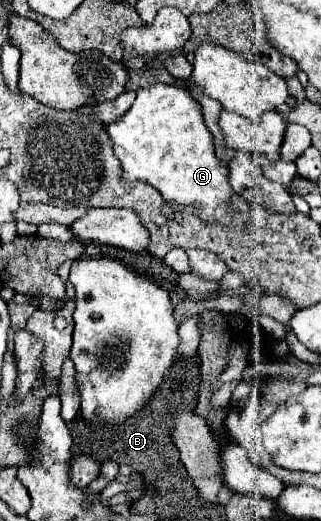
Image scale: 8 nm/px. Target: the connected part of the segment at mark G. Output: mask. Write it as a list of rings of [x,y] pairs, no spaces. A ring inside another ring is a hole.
[[[169,84],[141,88],[133,106],[119,120],[107,124],[105,130],[113,142],[113,152],[121,162],[125,182],[145,182],[157,188],[163,200],[177,204],[195,204],[199,218],[203,218],[205,222],[221,222],[225,226],[231,222],[231,214],[227,210],[227,200],[231,198],[227,166],[221,164],[221,160],[215,156],[213,136],[203,122],[201,104],[193,100],[185,88]]]

